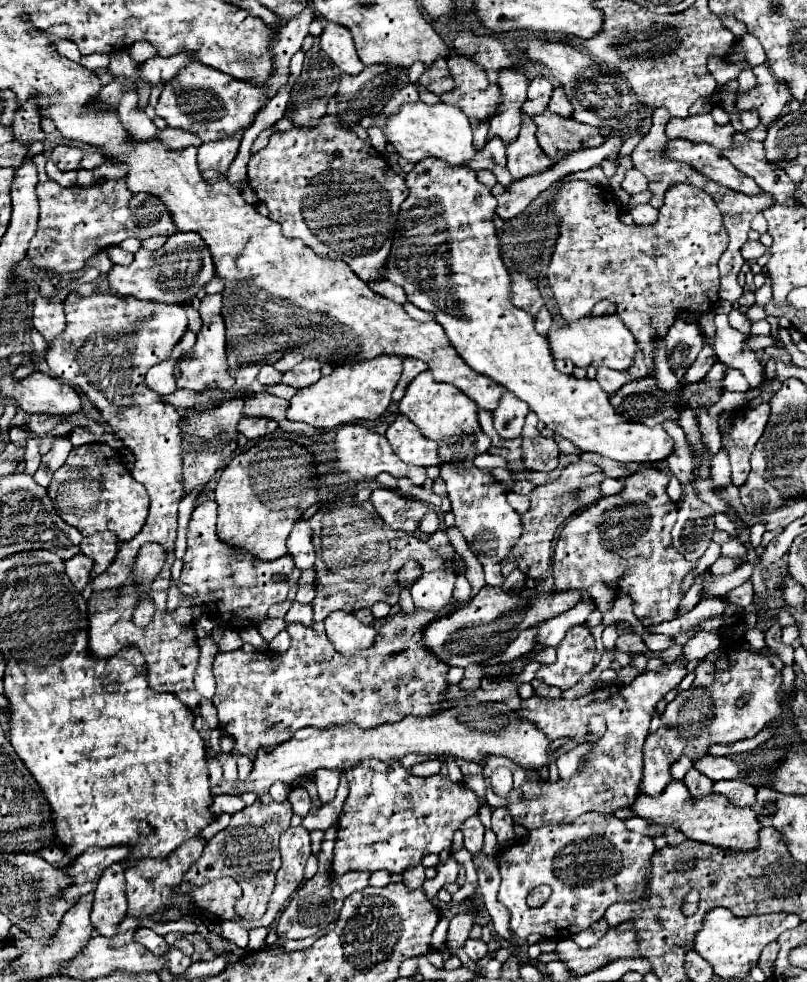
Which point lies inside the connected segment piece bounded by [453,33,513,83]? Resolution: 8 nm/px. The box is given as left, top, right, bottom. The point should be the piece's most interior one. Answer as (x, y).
(485, 49)

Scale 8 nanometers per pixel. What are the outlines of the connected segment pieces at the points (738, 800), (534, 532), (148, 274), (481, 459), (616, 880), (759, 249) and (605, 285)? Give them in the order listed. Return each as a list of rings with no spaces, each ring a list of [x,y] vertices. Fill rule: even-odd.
[[[715,781],[713,783],[713,791],[725,795],[729,801],[733,801],[733,805],[739,807],[747,807],[755,803],[755,787],[743,781]]]
[[[580,460],[564,468],[560,477],[552,483],[537,486],[530,493],[530,507],[521,517],[523,533],[517,545],[513,545],[511,549],[511,555],[521,573],[525,573],[527,577],[539,579],[543,573],[549,571],[551,557],[553,557],[553,539],[557,539],[557,533],[561,531],[561,527],[571,515],[575,515],[579,509],[585,509],[604,497],[599,489],[603,479],[601,468]]]
[[[175,233],[157,251],[139,249],[135,261],[129,267],[115,265],[107,279],[109,287],[117,291],[119,297],[135,297],[157,303],[189,303],[199,289],[203,289],[215,275],[213,257],[199,233]]]
[[[477,453],[475,466],[492,470],[498,467],[508,468],[508,463],[503,457],[491,453]]]
[[[585,813],[585,817],[577,817],[577,821],[573,823],[541,825],[529,831],[529,839],[513,841],[513,845],[505,845],[499,849],[497,863],[501,873],[501,887],[497,893],[497,901],[509,909],[509,925],[515,937],[525,939],[527,935],[537,933],[545,939],[559,941],[599,921],[611,903],[639,899],[645,893],[645,867],[649,865],[649,857],[653,855],[653,851],[655,845],[649,835],[629,831],[625,823],[615,815],[605,817],[603,813]],[[537,885],[549,885],[553,893],[545,905],[533,909],[527,905],[527,893]]]
[[[747,241],[743,247],[741,247],[741,255],[745,261],[755,261],[759,259],[767,249],[759,243],[759,241]]]
[[[569,181],[557,189],[553,201],[547,205],[547,213],[559,217],[559,235],[551,253],[547,279],[559,313],[565,321],[575,321],[589,315],[593,305],[603,299],[609,299],[617,305],[617,315],[633,331],[641,349],[633,361],[633,379],[641,379],[653,371],[653,337],[667,333],[669,325],[675,321],[677,311],[703,313],[719,303],[717,261],[727,249],[729,237],[715,201],[693,185],[681,183],[667,189],[665,203],[655,225],[625,225],[621,221],[619,205],[611,195],[611,189],[591,185],[587,181]]]

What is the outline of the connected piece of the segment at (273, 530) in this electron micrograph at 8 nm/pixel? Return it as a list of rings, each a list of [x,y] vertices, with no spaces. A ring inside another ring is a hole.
[[[237,455],[221,473],[215,487],[215,501],[219,505],[217,515],[217,535],[233,547],[247,549],[257,559],[273,561],[287,553],[285,541],[293,529],[293,523],[303,515],[301,509],[269,509],[257,493],[253,493],[253,477],[249,477],[249,457]]]

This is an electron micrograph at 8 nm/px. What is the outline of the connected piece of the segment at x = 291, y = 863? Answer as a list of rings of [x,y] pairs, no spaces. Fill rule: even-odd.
[[[303,825],[289,827],[281,833],[281,869],[277,871],[277,883],[269,899],[269,909],[263,915],[263,919],[257,921],[257,927],[275,923],[285,901],[301,885],[303,867],[309,855],[311,855],[311,841],[309,841],[309,831]]]

